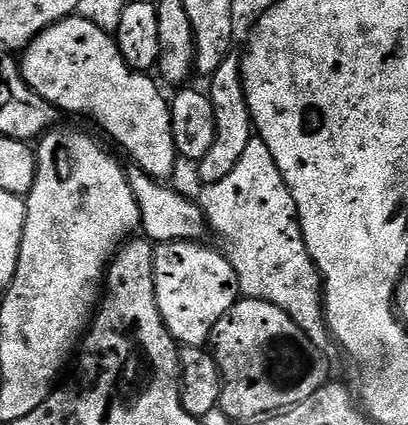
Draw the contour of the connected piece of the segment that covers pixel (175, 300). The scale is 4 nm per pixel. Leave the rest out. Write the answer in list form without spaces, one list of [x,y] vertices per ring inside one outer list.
[[[195,241],[157,244],[155,251],[154,287],[164,326],[181,346],[207,346],[213,340],[216,324],[236,306],[241,296],[234,267],[219,248],[207,249],[204,243]]]

